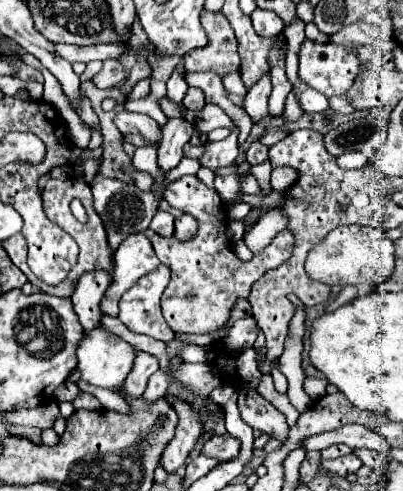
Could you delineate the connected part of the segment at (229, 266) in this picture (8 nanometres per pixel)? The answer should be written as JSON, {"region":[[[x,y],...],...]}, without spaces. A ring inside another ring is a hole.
{"region":[[[183,176],[181,180],[167,186],[163,198],[171,208],[191,214],[199,222],[199,230],[193,240],[167,240],[147,230],[147,238],[151,240],[157,258],[171,268],[169,286],[161,298],[161,310],[175,334],[211,334],[227,326],[231,318],[231,310],[239,298],[247,298],[253,282],[261,278],[267,270],[281,266],[287,258],[291,258],[293,238],[289,230],[281,230],[271,244],[255,254],[249,262],[243,262],[235,256],[233,244],[227,240],[227,214],[221,198],[215,190],[207,188],[197,176]]]}

